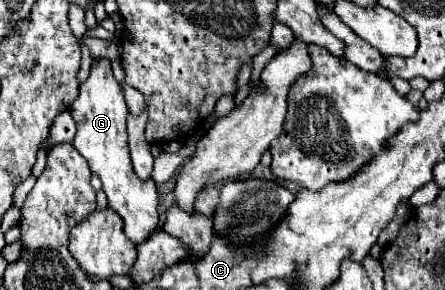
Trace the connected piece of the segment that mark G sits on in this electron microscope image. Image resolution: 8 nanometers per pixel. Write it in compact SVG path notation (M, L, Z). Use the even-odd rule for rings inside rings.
M92 58L90 76L80 84L80 94L70 106L70 114L76 122L74 146L88 160L90 170L100 176L108 204L124 220L124 232L134 244L148 240L150 232L158 224L158 194L154 180L142 182L132 170L128 140L126 140L126 118L128 106L124 100L124 90L112 74L108 58Z

